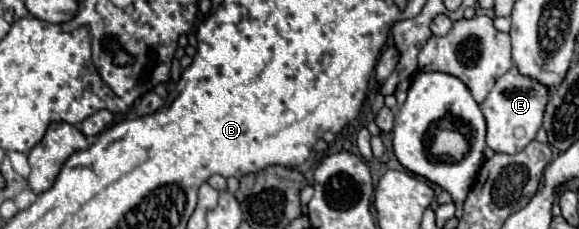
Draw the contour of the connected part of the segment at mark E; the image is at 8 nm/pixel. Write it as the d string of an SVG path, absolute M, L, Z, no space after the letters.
M514 68L508 70L502 78L498 78L488 98L480 104L480 110L488 124L488 132L486 132L488 148L504 154L516 154L524 150L528 142L534 140L536 132L542 126L546 102L548 102L548 94L544 86L538 86L538 82L530 82L530 78L522 78Z

